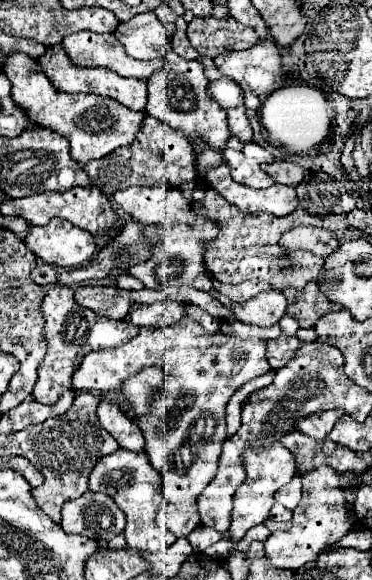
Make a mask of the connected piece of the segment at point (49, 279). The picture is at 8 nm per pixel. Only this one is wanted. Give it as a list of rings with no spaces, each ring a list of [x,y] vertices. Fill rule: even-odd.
[[[38,265],[38,271],[32,271],[32,279],[38,283],[38,285],[42,285],[42,287],[50,287],[50,285],[54,285],[56,283],[56,273],[54,273],[54,269],[50,267],[50,265]]]

